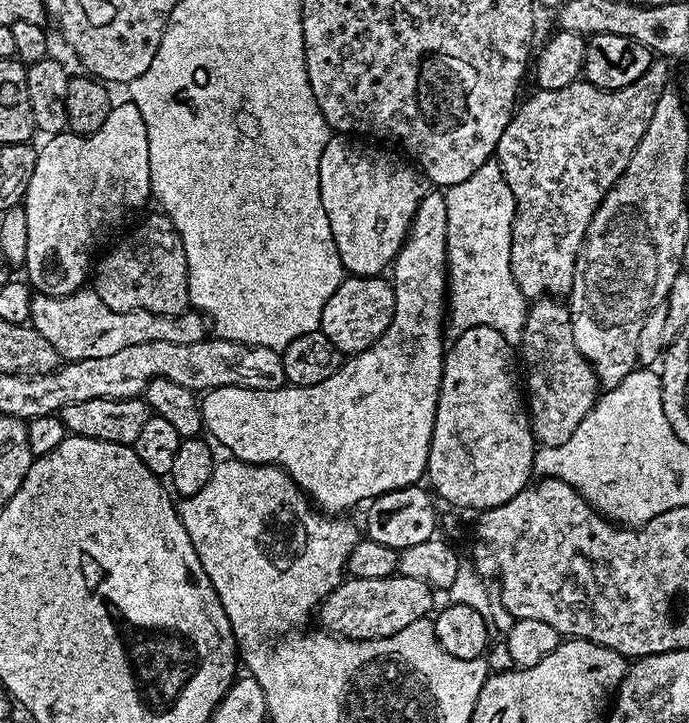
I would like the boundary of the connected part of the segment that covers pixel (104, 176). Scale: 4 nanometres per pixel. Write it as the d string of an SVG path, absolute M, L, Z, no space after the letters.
M131 102L125 104L117 103L110 110L110 118L106 118L102 130L98 130L89 136L76 136L67 130L43 141L44 145L39 145L34 162L34 174L30 178L30 186L24 195L22 207L26 210L26 258L24 259L23 271L28 271L26 280L37 293L46 296L69 296L71 292L79 292L85 287L90 276L90 269L94 264L92 256L92 243L96 240L96 231L103 226L107 220L124 220L131 212L136 212L152 196L152 183L150 182L150 142L146 134L146 122L142 122L142 114L138 106Z

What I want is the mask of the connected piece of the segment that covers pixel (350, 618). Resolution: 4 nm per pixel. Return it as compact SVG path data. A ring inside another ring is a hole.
M393 574L386 578L348 578L329 592L318 605L319 627L346 640L381 640L406 630L410 622L425 619L433 611L434 590L418 578Z

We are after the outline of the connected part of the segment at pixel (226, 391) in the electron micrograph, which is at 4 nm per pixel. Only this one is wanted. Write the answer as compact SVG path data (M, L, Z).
M430 190L426 198L418 206L418 210L412 219L412 229L408 231L408 237L404 239L404 245L400 247L400 253L392 261L390 269L390 283L394 290L394 318L390 318L390 326L366 350L349 355L326 382L318 382L318 386L302 386L294 388L285 386L274 390L258 390L257 388L239 388L238 386L222 386L210 388L203 393L200 400L200 413L204 419L204 427L207 435L217 445L225 448L229 457L241 460L247 464L275 464L277 468L283 468L292 481L300 487L300 491L308 497L309 501L319 511L325 514L344 514L347 508L355 504L363 505L371 502L377 496L393 492L399 488L411 488L419 485L425 479L428 470L428 455L430 454L430 442L434 434L434 418L438 406L438 394L442 386L442 370L444 369L444 353L446 351L446 297L448 295L448 243L446 242L446 198L440 190Z

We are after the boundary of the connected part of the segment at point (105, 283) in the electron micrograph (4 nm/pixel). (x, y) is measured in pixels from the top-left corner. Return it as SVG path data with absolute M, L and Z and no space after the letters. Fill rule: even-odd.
M163 214L146 217L125 240L118 241L101 260L99 257L95 261L90 284L110 310L150 310L163 316L189 311L186 250L172 219Z

